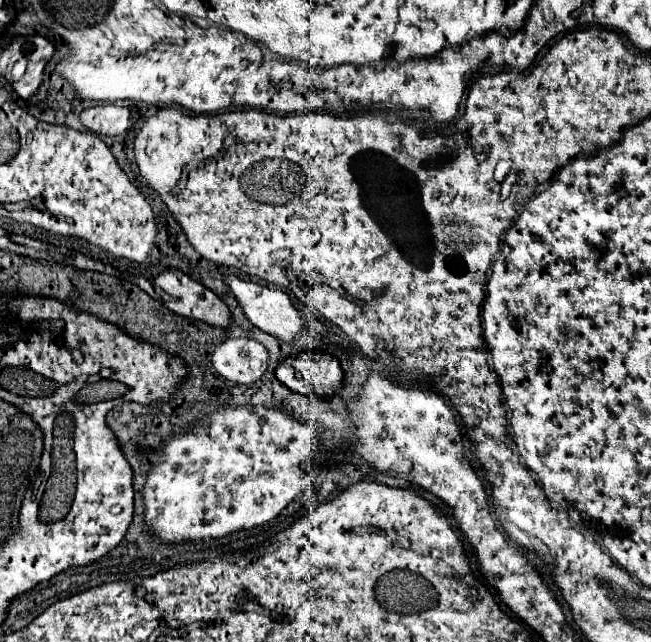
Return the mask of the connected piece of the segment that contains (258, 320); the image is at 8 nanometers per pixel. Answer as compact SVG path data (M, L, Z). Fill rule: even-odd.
M227 276L225 284L229 286L231 294L237 298L237 302L241 304L245 316L249 318L251 324L255 324L257 328L261 328L267 334L273 334L285 342L293 342L293 338L305 328L305 320L299 316L299 312L295 310L295 306L291 304L287 292L283 290L275 290L275 288L267 288L255 282L247 282L241 280L237 276Z

